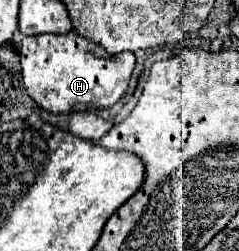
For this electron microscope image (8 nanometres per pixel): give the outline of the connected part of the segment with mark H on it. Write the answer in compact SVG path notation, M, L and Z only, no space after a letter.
M76 31L66 35L38 35L20 41L24 87L32 101L50 113L100 111L112 107L126 91L136 57L120 53L106 57L104 49L80 37Z

